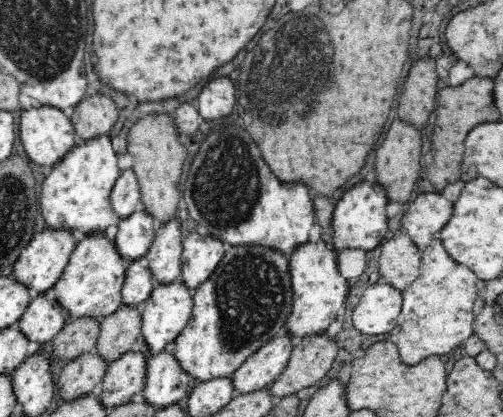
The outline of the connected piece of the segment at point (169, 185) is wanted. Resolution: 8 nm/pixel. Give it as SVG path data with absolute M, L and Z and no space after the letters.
M144 116L129 130L127 150L132 156L133 165L131 169L136 174L139 183L142 207L149 212L149 215L153 216L153 220L158 225L165 225L177 218L175 211L181 200L181 196L179 196L179 180L181 180L185 158L187 158L187 150L183 146L183 140L178 138L179 134L176 131L176 125L173 126L171 116Z

